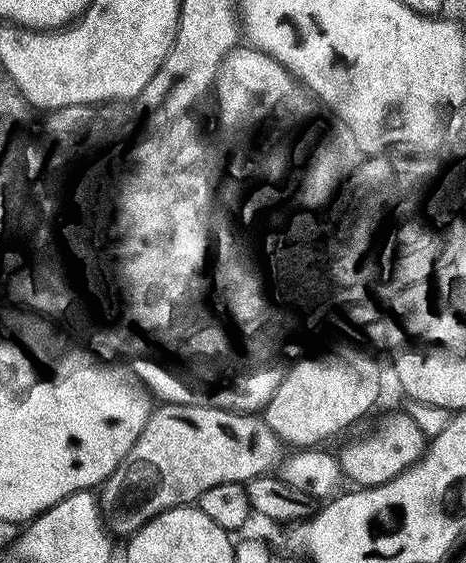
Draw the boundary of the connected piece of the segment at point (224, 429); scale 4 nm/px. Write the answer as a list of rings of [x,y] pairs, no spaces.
[[[165,403],[152,410],[149,421],[145,421],[145,429],[141,429],[141,437],[133,441],[133,449],[125,453],[121,465],[117,465],[113,474],[101,484],[101,490],[97,495],[99,511],[112,536],[130,537],[153,517],[174,507],[194,504],[201,497],[201,493],[205,493],[205,489],[213,489],[213,485],[226,483],[246,485],[250,479],[274,472],[284,454],[283,440],[273,433],[273,429],[269,429],[266,418],[258,414],[226,411],[200,403],[197,405]]]

